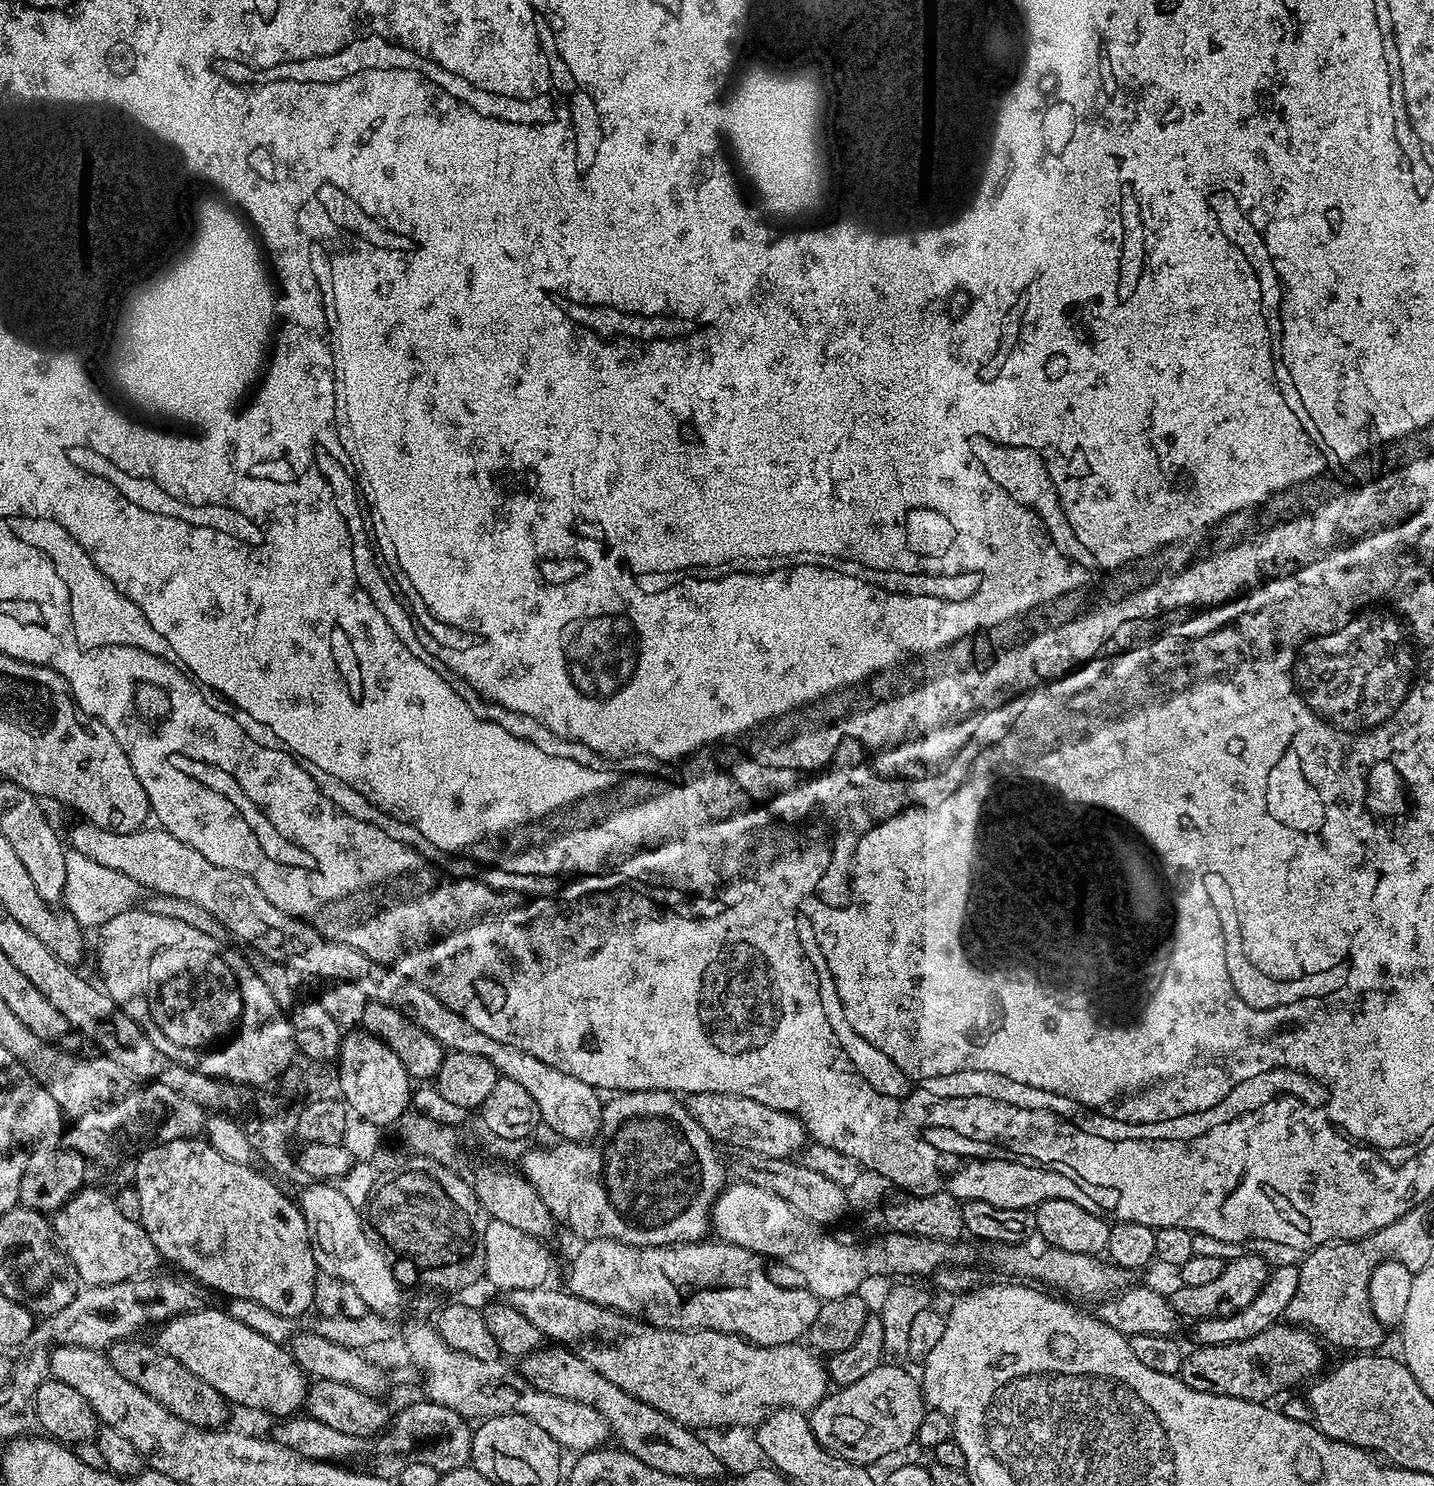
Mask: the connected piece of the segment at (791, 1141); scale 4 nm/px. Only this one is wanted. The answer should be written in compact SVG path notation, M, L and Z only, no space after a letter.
M698 1092L689 1095L686 1103L698 1126L702 1126L702 1130L706 1130L706 1134L717 1145L728 1148L742 1146L746 1150L783 1160L795 1157L805 1147L804 1124L797 1116L774 1110L770 1106L762 1106L762 1102L754 1102L754 1098L742 1098L738 1094Z

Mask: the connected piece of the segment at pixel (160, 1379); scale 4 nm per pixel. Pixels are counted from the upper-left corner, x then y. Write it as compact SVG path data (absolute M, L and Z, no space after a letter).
M129 1338L127 1340L116 1340L108 1345L106 1349L108 1360L126 1378L126 1382L134 1382L142 1394L150 1394L154 1402L166 1406L182 1422L190 1422L199 1428L223 1429L228 1420L230 1405L210 1382L202 1382L198 1374L186 1370L178 1358L170 1358L170 1354L161 1352L155 1343L143 1344L140 1338Z

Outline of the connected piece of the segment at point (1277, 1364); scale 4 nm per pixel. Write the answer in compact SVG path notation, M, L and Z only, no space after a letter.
M1277 1322L1262 1330L1262 1334L1254 1334L1254 1338L1242 1342L1193 1347L1193 1352L1189 1351L1184 1357L1179 1378L1195 1392L1233 1396L1252 1404L1263 1404L1269 1399L1267 1396L1276 1396L1300 1384L1304 1376L1311 1374L1312 1359L1319 1354L1319 1346L1315 1335L1287 1322Z

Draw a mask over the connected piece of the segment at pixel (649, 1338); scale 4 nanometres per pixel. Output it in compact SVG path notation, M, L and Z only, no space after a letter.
M548 1287L514 1290L507 1293L506 1303L538 1326L540 1333L552 1339L549 1341L571 1348L614 1386L622 1386L685 1428L759 1426L770 1410L817 1408L830 1391L825 1361L803 1343L762 1346L709 1328L689 1332L656 1328L634 1316L586 1302L563 1287Z

